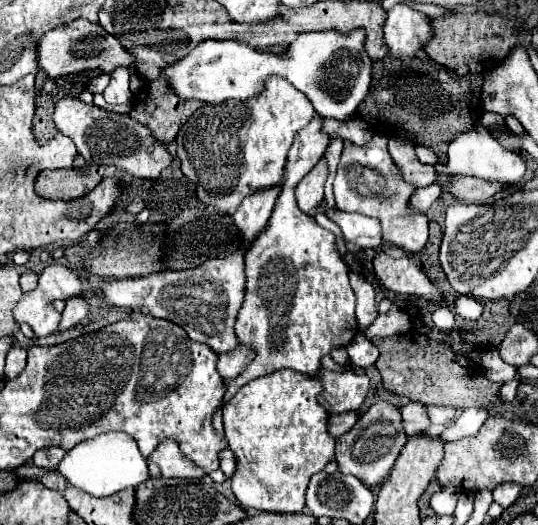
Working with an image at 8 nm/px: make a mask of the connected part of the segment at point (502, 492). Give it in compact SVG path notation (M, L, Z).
M502 483L492 493L494 493L494 501L506 509L506 507L510 507L520 497L520 491L522 491L522 485Z

